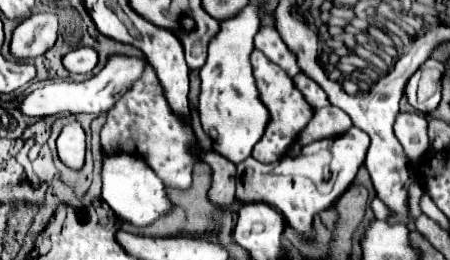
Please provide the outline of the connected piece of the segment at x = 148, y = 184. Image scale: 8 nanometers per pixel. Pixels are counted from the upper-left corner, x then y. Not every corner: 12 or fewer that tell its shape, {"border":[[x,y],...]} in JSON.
{"border":[[135,155],[103,157],[103,199],[149,227],[175,207]]}

